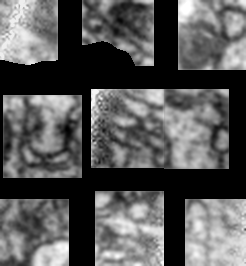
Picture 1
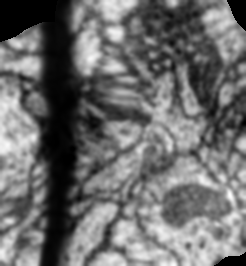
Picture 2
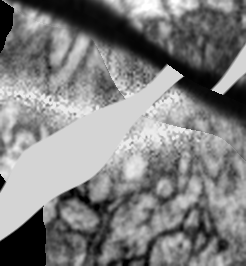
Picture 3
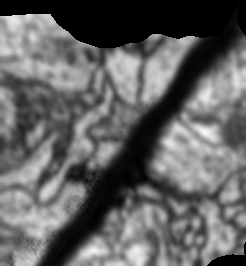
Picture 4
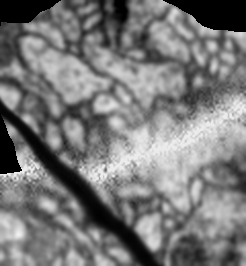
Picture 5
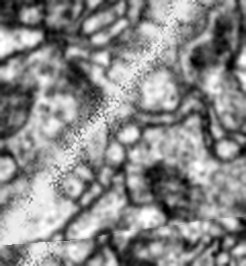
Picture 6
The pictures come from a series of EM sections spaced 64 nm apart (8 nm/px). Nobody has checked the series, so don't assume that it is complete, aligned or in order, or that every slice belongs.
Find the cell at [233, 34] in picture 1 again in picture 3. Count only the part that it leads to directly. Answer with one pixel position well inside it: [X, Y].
[179, 4]

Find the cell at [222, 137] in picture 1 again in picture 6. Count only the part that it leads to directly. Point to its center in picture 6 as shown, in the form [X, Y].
[73, 188]

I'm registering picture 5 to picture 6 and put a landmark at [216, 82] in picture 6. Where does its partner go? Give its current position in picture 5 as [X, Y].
[199, 238]

